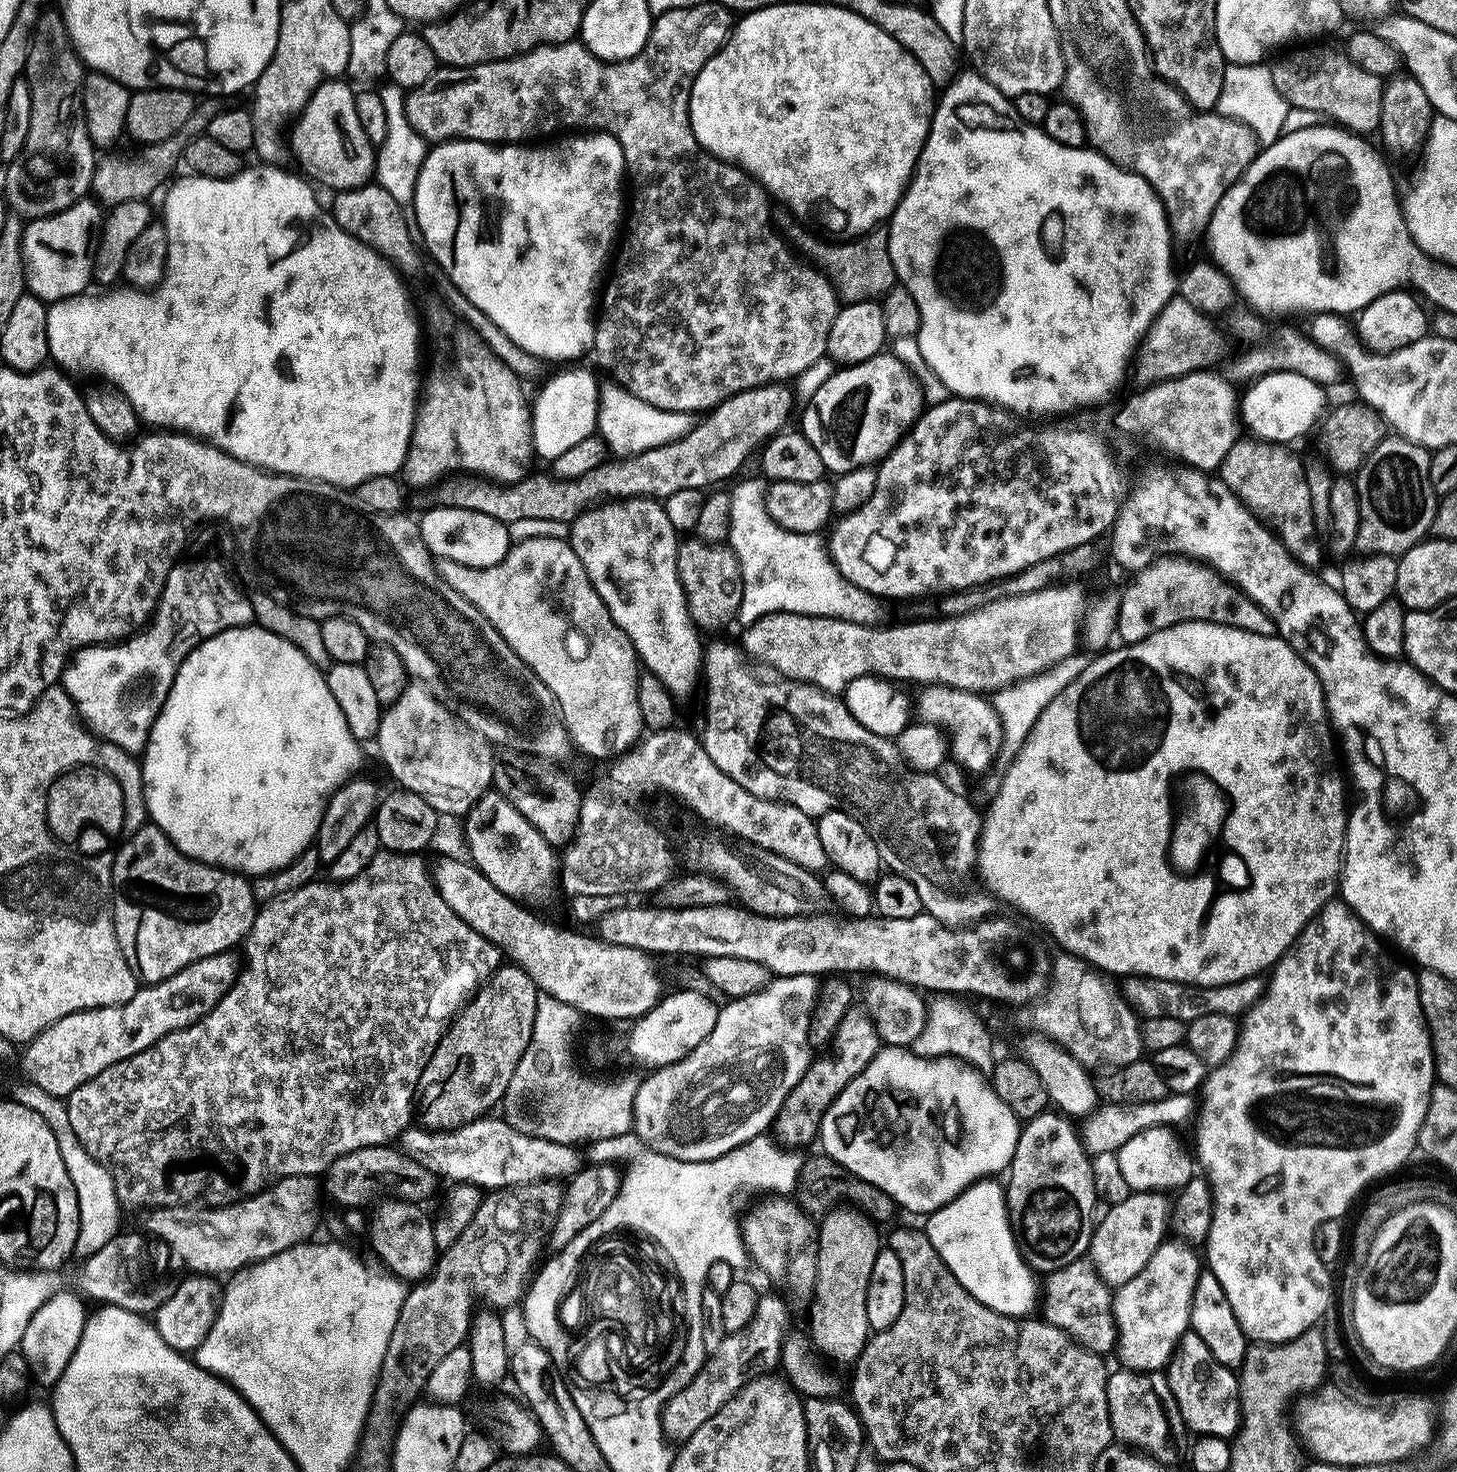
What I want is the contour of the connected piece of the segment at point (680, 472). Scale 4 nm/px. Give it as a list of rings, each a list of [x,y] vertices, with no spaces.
[[[777,382],[775,384],[765,384],[762,388],[751,388],[745,392],[739,392],[734,394],[730,399],[724,400],[721,404],[717,404],[715,408],[711,409],[707,413],[708,418],[701,422],[696,429],[688,432],[685,436],[677,435],[667,444],[654,446],[653,449],[647,449],[645,452],[640,452],[633,456],[626,456],[623,458],[608,458],[605,459],[603,464],[597,466],[596,469],[590,470],[589,473],[582,474],[580,477],[574,477],[572,479],[561,479],[555,474],[548,474],[548,476],[535,476],[535,474],[529,474],[524,476],[521,480],[514,480],[511,482],[493,482],[488,478],[481,478],[476,474],[452,474],[447,478],[441,479],[439,483],[431,489],[432,493],[428,496],[428,504],[432,506],[451,506],[454,508],[466,508],[468,510],[478,510],[484,514],[490,514],[492,518],[498,518],[503,524],[509,525],[514,522],[518,522],[519,519],[542,519],[542,520],[562,520],[565,522],[572,522],[576,519],[578,515],[589,505],[589,502],[597,501],[598,496],[604,496],[600,498],[627,498],[627,497],[651,497],[655,498],[660,502],[667,501],[669,496],[678,494],[682,490],[708,490],[713,486],[711,484],[716,484],[719,480],[728,480],[736,471],[739,470],[740,466],[743,464],[744,459],[751,454],[752,450],[757,446],[757,448],[768,438],[776,435],[777,432],[781,431],[785,427],[784,419],[788,416],[788,411],[792,408],[792,400],[794,401],[794,396],[791,391],[788,392],[783,383]]]

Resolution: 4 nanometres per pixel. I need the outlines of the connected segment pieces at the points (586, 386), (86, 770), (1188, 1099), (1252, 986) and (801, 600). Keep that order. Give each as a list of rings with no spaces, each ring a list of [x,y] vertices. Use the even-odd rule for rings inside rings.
[[[584,370],[562,372],[548,381],[531,405],[532,447],[537,457],[553,462],[576,443],[597,431],[596,382]]]
[[[80,765],[64,772],[47,791],[47,826],[60,843],[72,844],[88,824],[96,826],[106,834],[122,832],[127,808],[124,787],[119,779],[95,765]]]
[[[1169,1094],[1158,1102],[1148,1102],[1146,1104],[1106,1104],[1101,1103],[1092,1109],[1079,1121],[1078,1135],[1080,1143],[1085,1153],[1097,1156],[1107,1152],[1117,1153],[1134,1134],[1142,1134],[1142,1130],[1151,1128],[1166,1128],[1184,1124],[1193,1119],[1194,1100],[1191,1095],[1178,1096]]]
[[[1152,976],[1125,977],[1123,995],[1137,1015],[1148,1018],[1176,1018],[1187,1024],[1205,1014],[1222,1013],[1235,1017],[1246,1012],[1263,995],[1264,982],[1261,977],[1242,979],[1237,983],[1218,987],[1198,987],[1193,984],[1174,982],[1168,979],[1154,979]]]
[[[763,479],[760,480],[744,480],[730,492],[732,505],[728,544],[738,558],[744,583],[739,623],[742,622],[741,625],[747,626],[770,615],[771,612],[791,612],[794,616],[829,616],[835,620],[845,620],[854,624],[879,625],[881,601],[866,590],[851,584],[841,574],[835,561],[832,560],[829,545],[825,541],[823,544],[819,535],[791,532],[772,520],[768,512],[766,484]]]

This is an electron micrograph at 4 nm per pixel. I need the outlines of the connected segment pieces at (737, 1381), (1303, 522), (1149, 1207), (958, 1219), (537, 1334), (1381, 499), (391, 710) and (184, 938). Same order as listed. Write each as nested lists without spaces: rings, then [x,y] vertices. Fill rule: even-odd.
[[[773,1295],[760,1296],[755,1318],[742,1330],[727,1333],[721,1345],[713,1352],[707,1353],[707,1359],[698,1370],[696,1377],[680,1393],[671,1396],[664,1405],[658,1424],[664,1429],[665,1437],[669,1441],[689,1440],[698,1423],[696,1412],[704,1412],[700,1414],[717,1412],[723,1406],[724,1401],[736,1395],[744,1386],[746,1377],[749,1375],[747,1372],[751,1370],[752,1364],[760,1368],[756,1370],[764,1370],[767,1369],[764,1368],[767,1364],[775,1365],[779,1361],[780,1345],[786,1335],[786,1329],[784,1329],[786,1304],[779,1295]]]
[[[1241,438],[1236,441],[1235,446],[1226,454],[1223,462],[1218,469],[1218,479],[1227,486],[1227,488],[1237,496],[1243,504],[1256,516],[1256,519],[1264,525],[1265,528],[1271,528],[1276,536],[1284,545],[1286,550],[1293,556],[1298,554],[1296,561],[1303,564],[1304,567],[1312,569],[1314,558],[1322,558],[1322,552],[1306,552],[1308,546],[1300,544],[1300,540],[1306,538],[1310,530],[1312,516],[1306,516],[1310,510],[1310,486],[1306,486],[1306,474],[1304,473],[1304,464],[1302,460],[1292,453],[1291,447],[1279,443],[1273,443],[1271,440],[1261,438]]]
[[[1133,1191],[1126,1202],[1111,1205],[1109,1214],[1092,1230],[1092,1242],[1088,1246],[1087,1259],[1093,1272],[1115,1290],[1120,1285],[1130,1282],[1144,1269],[1146,1262],[1155,1254],[1157,1246],[1162,1243],[1164,1222],[1170,1214],[1170,1200],[1167,1195],[1158,1192]]]
[[[996,1178],[977,1180],[949,1204],[931,1213],[927,1217],[928,1225],[923,1225],[922,1231],[930,1238],[942,1262],[946,1262],[950,1274],[954,1274],[982,1306],[990,1306],[990,1310],[1003,1316],[1024,1318],[1035,1307],[1038,1280],[1020,1255],[1012,1223],[1008,1220],[1006,1192],[998,1181]]]
[[[607,1208],[596,1221],[590,1222],[585,1229],[570,1238],[559,1250],[553,1251],[552,1257],[539,1265],[538,1271],[531,1277],[527,1285],[528,1293],[525,1291],[522,1296],[522,1309],[524,1308],[524,1328],[532,1335],[531,1343],[535,1347],[546,1350],[550,1354],[558,1354],[566,1343],[566,1334],[564,1333],[564,1324],[560,1320],[560,1303],[568,1296],[568,1291],[576,1284],[578,1280],[578,1269],[582,1261],[589,1255],[590,1242],[598,1242],[606,1236],[619,1233],[621,1229],[616,1224],[616,1208]]]
[[[1385,435],[1354,476],[1360,499],[1360,532],[1356,548],[1372,554],[1403,554],[1431,533],[1438,497],[1430,486],[1430,452],[1420,444],[1410,442],[1405,436]]]
[[[419,682],[409,683],[398,702],[389,705],[381,715],[375,743],[380,744],[380,756],[384,759],[389,774],[400,783],[397,785],[401,789],[418,794],[438,814],[463,817],[476,804],[481,803],[486,793],[493,787],[493,749],[488,741],[470,731],[457,716],[439,704]]]
[[[145,822],[129,836],[132,837],[120,849],[115,849],[112,861],[112,921],[118,938],[118,946],[122,950],[122,954],[126,958],[130,970],[135,974],[137,981],[149,985],[160,984],[164,980],[169,980],[178,970],[182,970],[202,958],[235,949],[235,944],[251,928],[254,928],[258,905],[256,899],[252,897],[251,883],[243,875],[229,872],[226,868],[217,868],[214,864],[204,864],[201,860],[191,860],[188,855],[178,851],[173,846],[172,839],[157,824]]]

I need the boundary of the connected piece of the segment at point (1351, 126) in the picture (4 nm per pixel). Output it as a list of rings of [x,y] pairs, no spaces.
[[[1296,47],[1300,48],[1286,53],[1281,60],[1271,61],[1270,64],[1274,86],[1278,86],[1278,94],[1282,94],[1282,98],[1288,105],[1302,110],[1321,112],[1329,121],[1335,122],[1339,127],[1350,132],[1357,134],[1375,133],[1380,126],[1385,81],[1356,64],[1347,51],[1341,50],[1339,52],[1336,48]]]

